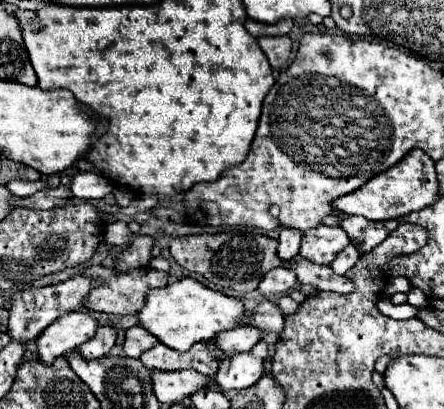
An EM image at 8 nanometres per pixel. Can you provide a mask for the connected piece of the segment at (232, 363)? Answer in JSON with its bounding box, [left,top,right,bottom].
[217,352,263,390]

